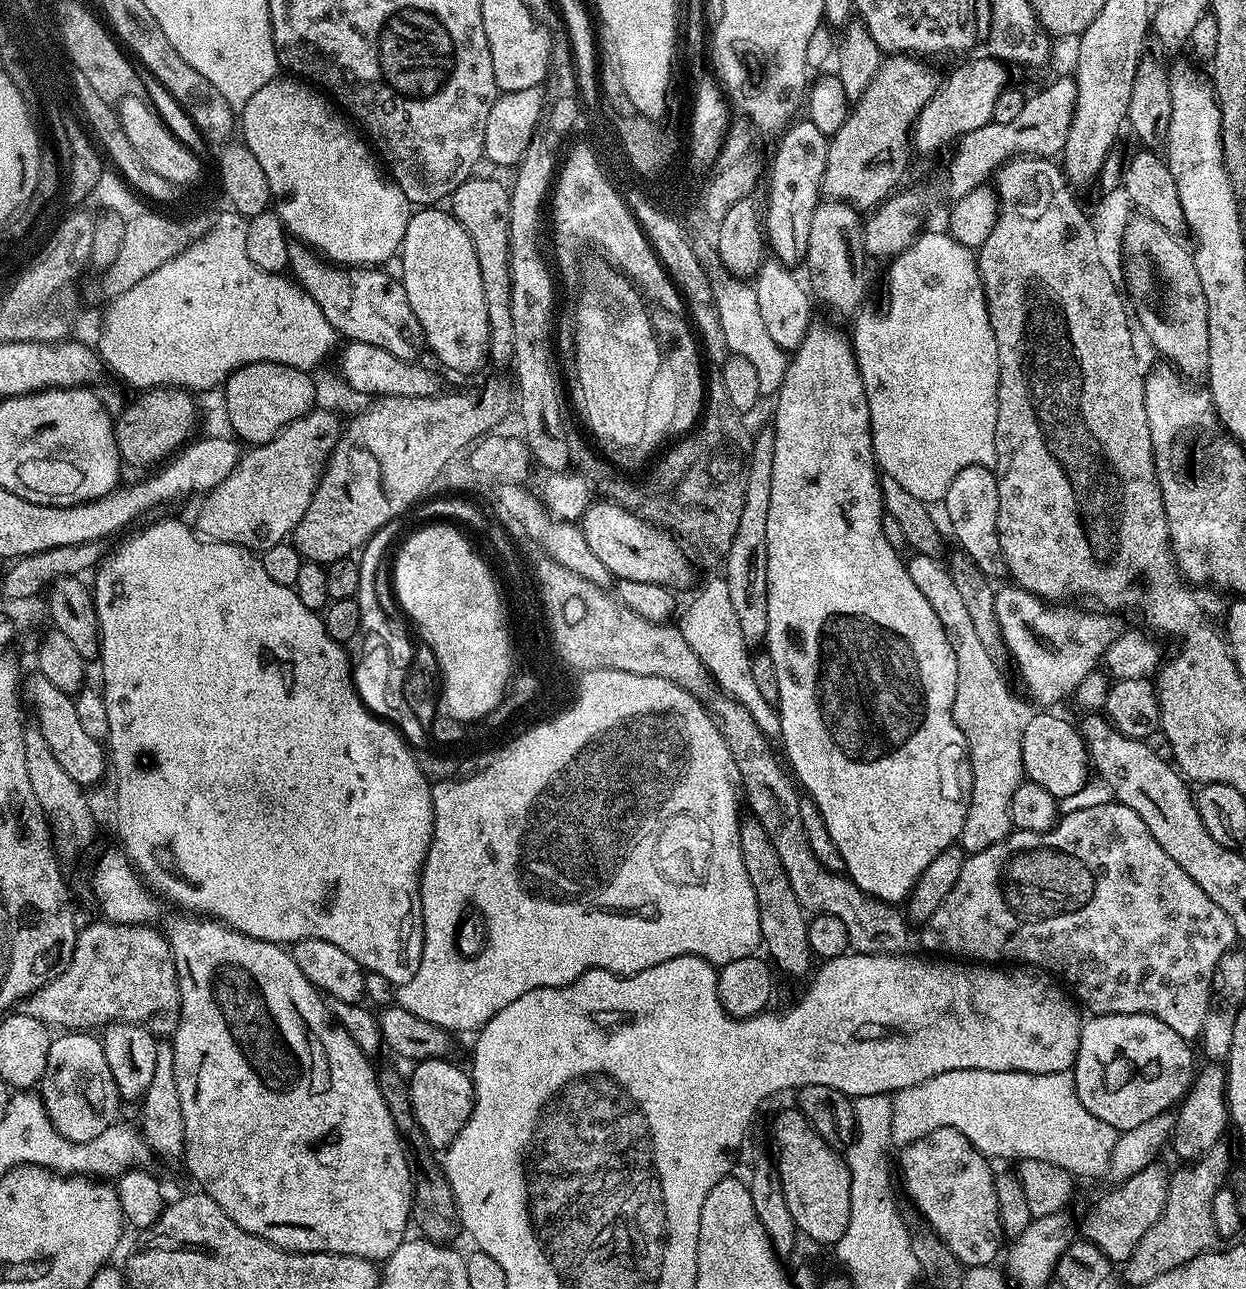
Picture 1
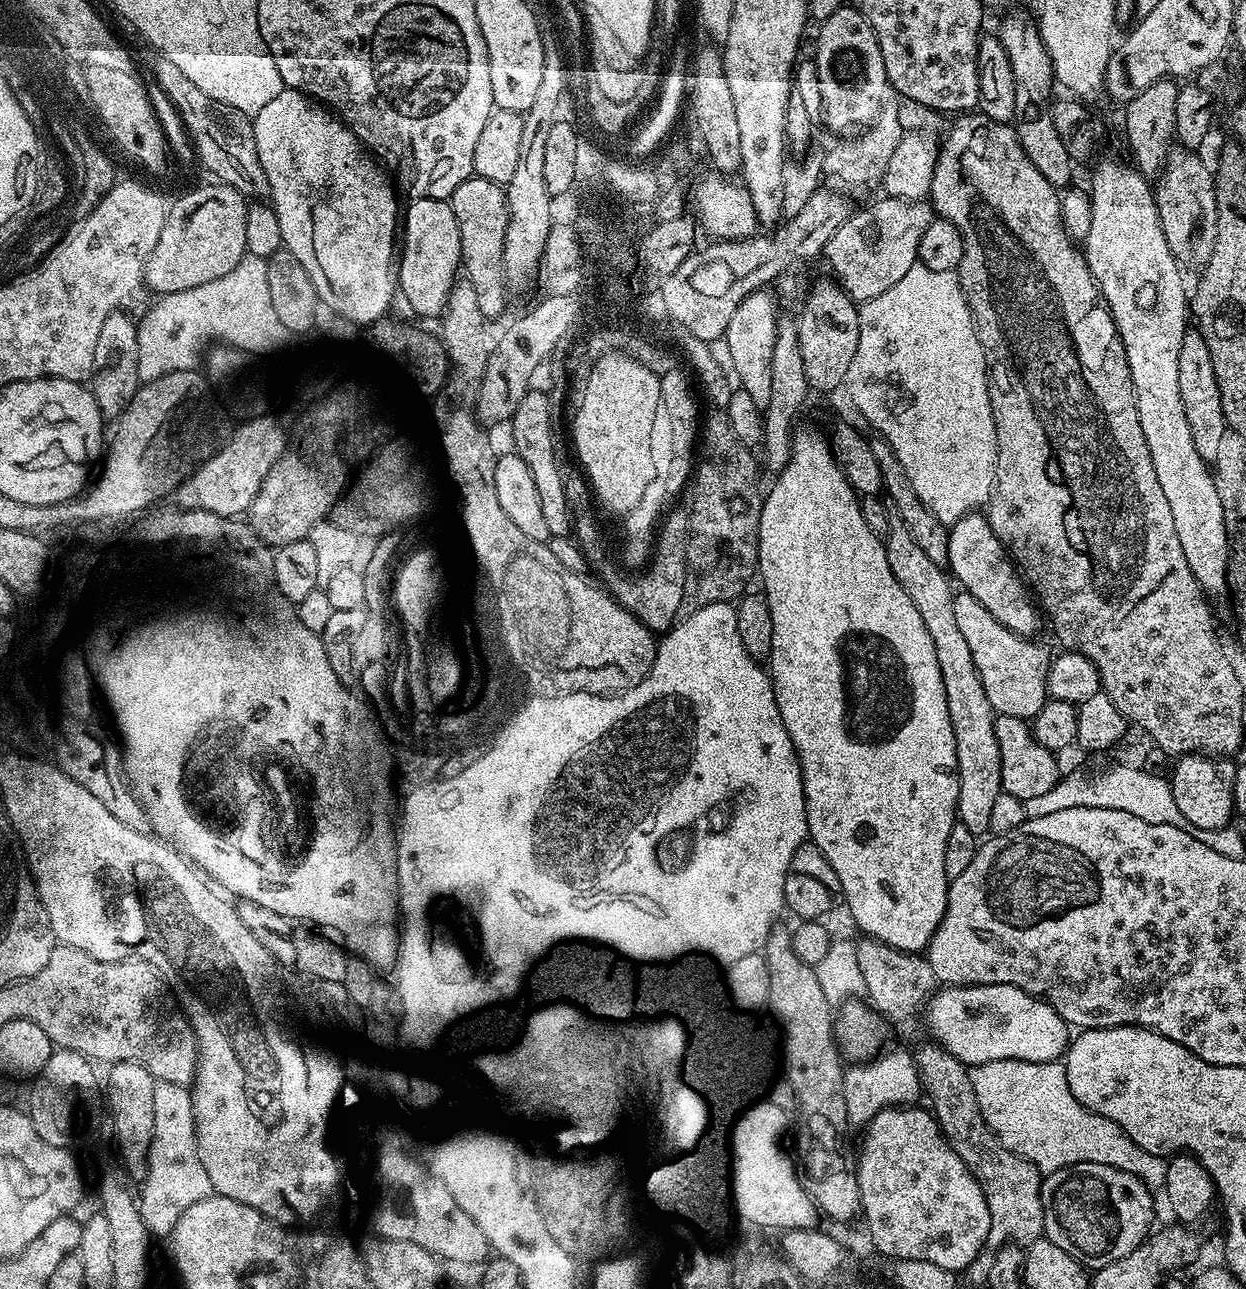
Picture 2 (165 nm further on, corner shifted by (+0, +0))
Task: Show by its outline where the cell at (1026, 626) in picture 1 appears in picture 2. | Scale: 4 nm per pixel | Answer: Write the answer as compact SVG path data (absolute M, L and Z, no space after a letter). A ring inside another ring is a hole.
M963 590L953 595L954 618L970 645L974 666L982 678L982 690L990 698L992 711L1002 716L1013 716L1031 721L1042 710L1044 701L1049 699L1048 668L1050 655L1035 639L1014 634L978 602L970 593Z

